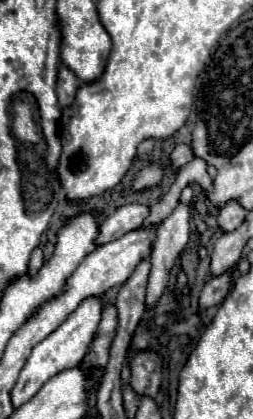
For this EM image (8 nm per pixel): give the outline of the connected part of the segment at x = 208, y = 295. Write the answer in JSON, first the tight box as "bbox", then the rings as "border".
{"bbox":[199,267,235,307],"border":[[[231,267],[227,273],[223,273],[221,277],[213,277],[201,291],[201,297],[199,297],[199,303],[201,307],[211,307],[211,305],[219,305],[225,295],[229,293],[231,289],[231,275],[233,275],[235,267]]]}

